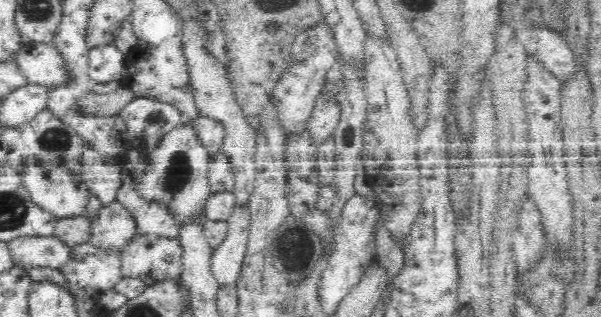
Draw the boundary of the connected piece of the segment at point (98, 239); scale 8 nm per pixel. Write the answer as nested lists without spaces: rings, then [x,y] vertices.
[[[112,200],[102,203],[90,220],[90,235],[86,246],[98,250],[119,252],[137,235],[136,224],[123,203]]]

